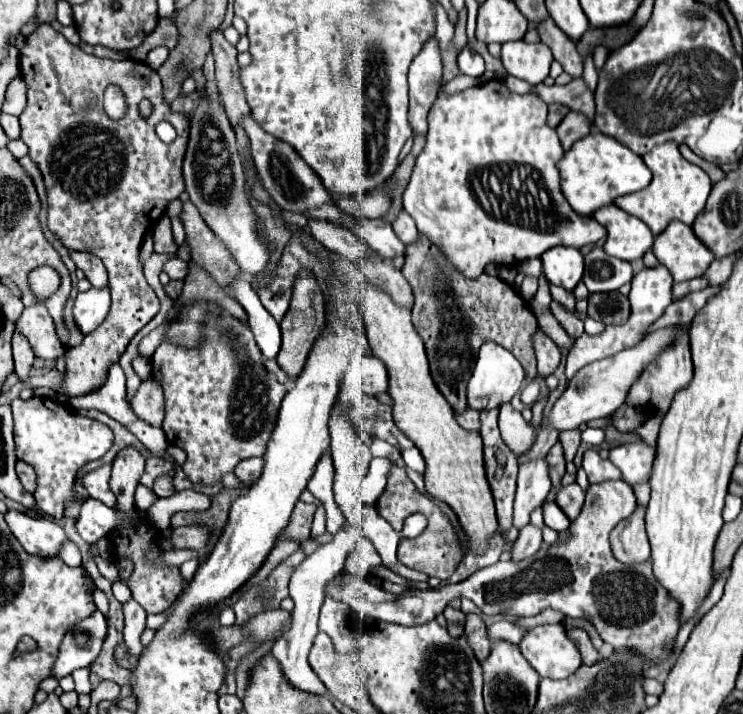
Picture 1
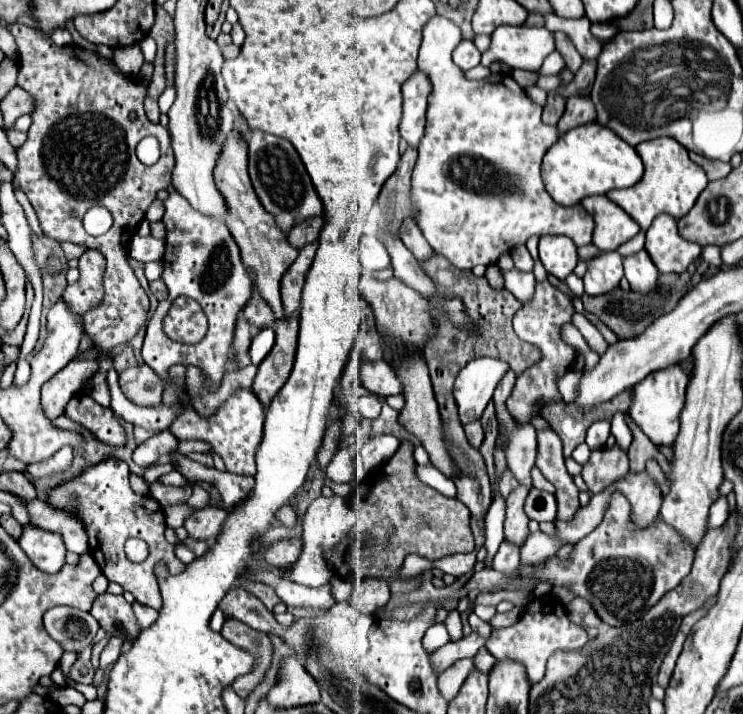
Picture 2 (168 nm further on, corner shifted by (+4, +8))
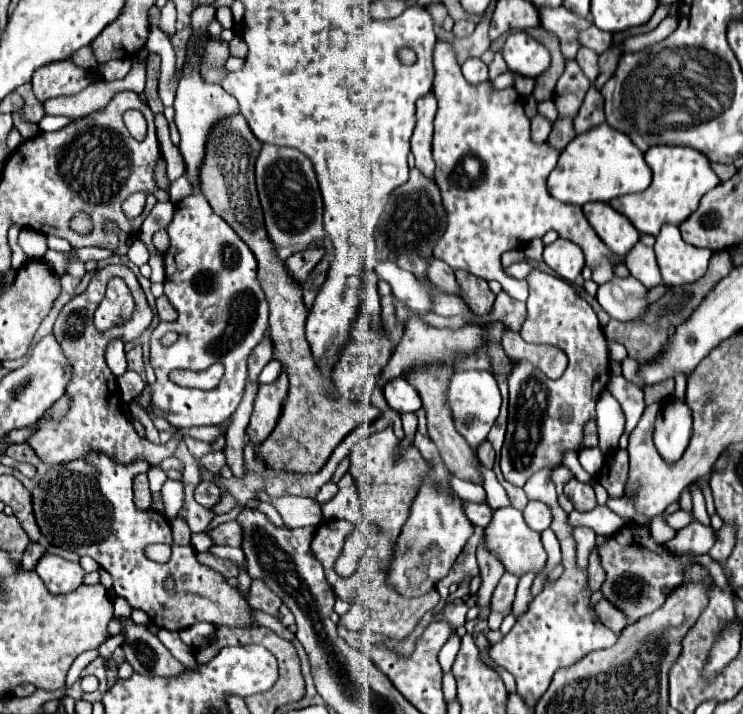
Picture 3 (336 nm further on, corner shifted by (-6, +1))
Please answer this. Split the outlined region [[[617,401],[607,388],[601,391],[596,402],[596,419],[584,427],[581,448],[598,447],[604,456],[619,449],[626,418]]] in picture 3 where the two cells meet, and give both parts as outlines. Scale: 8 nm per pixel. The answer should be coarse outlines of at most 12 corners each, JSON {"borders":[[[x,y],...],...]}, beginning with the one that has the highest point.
{"borders":[[[604,388],[596,402],[598,448],[619,449],[626,418]],[[596,419],[583,430],[581,448],[598,447]]]}

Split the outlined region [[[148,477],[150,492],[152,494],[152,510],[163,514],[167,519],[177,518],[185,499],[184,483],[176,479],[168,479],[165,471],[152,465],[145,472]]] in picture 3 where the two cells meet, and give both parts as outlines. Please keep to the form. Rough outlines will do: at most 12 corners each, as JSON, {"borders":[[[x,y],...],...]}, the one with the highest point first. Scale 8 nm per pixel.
{"borders":[[[152,465],[145,472],[152,494],[152,510],[165,514],[161,488],[167,481],[165,471]],[[167,479],[161,488],[164,516],[177,518],[184,483]]]}

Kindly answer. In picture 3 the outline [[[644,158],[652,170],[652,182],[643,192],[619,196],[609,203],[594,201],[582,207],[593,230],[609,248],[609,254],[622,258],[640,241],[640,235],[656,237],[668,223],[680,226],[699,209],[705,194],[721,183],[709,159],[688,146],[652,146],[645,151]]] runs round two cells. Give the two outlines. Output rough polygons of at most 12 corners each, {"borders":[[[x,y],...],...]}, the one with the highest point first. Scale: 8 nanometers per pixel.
{"borders":[[[652,146],[643,192],[609,201],[640,235],[680,226],[721,183],[688,146]],[[609,203],[582,210],[609,254],[623,258],[640,241],[630,218]]]}

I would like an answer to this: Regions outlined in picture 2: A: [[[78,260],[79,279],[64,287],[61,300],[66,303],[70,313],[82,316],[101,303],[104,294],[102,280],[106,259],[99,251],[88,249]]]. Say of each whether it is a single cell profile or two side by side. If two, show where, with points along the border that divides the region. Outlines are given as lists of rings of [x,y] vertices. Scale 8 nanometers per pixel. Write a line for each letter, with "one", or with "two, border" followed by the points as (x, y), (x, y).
A: one

